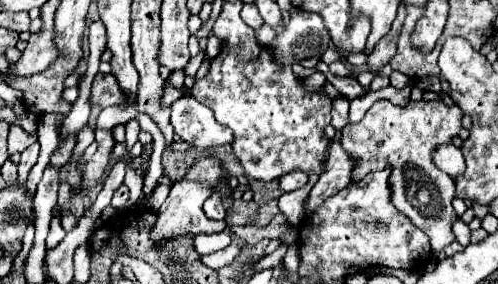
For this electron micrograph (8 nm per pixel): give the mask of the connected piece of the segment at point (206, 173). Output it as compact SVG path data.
M217 157L195 159L191 163L191 167L187 169L187 173L179 181L173 183L169 197L165 199L165 203L157 211L157 223L151 231L151 239L155 243L161 243L163 239L171 239L175 235L185 235L185 233L197 235L197 233L219 233L219 231L223 231L227 227L225 221L211 221L203 213L203 203L215 191L221 177L223 177L223 169L221 169L221 161Z

